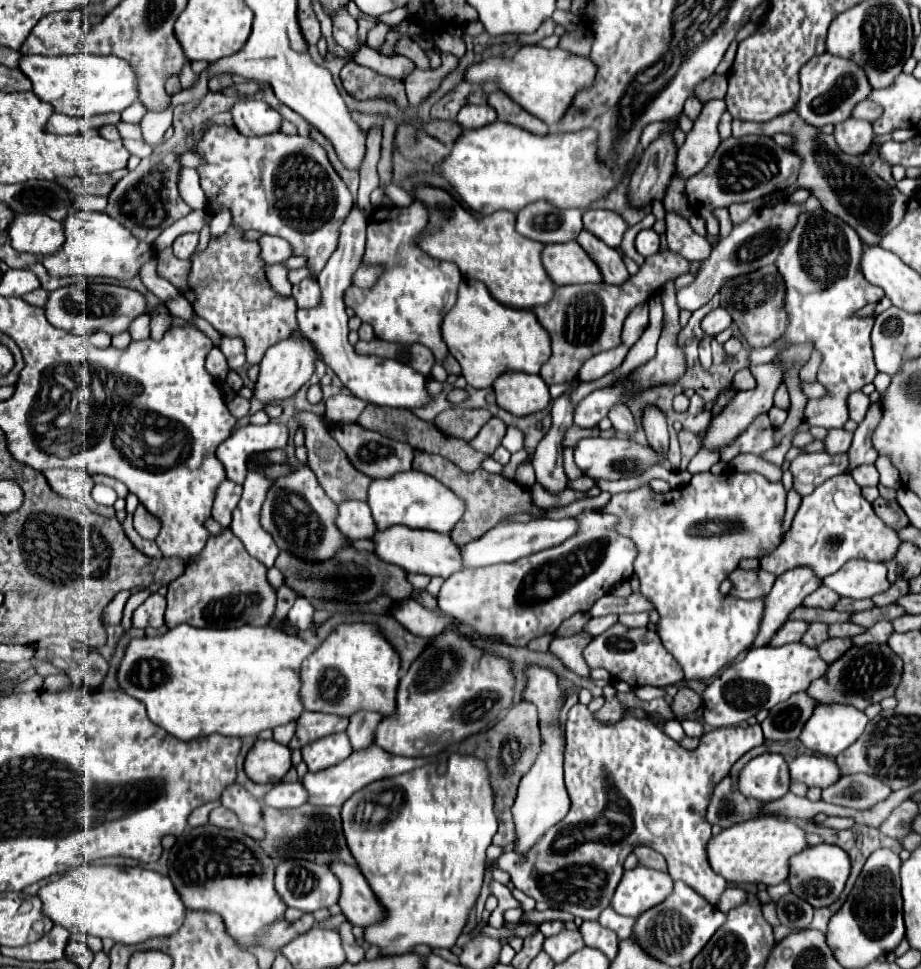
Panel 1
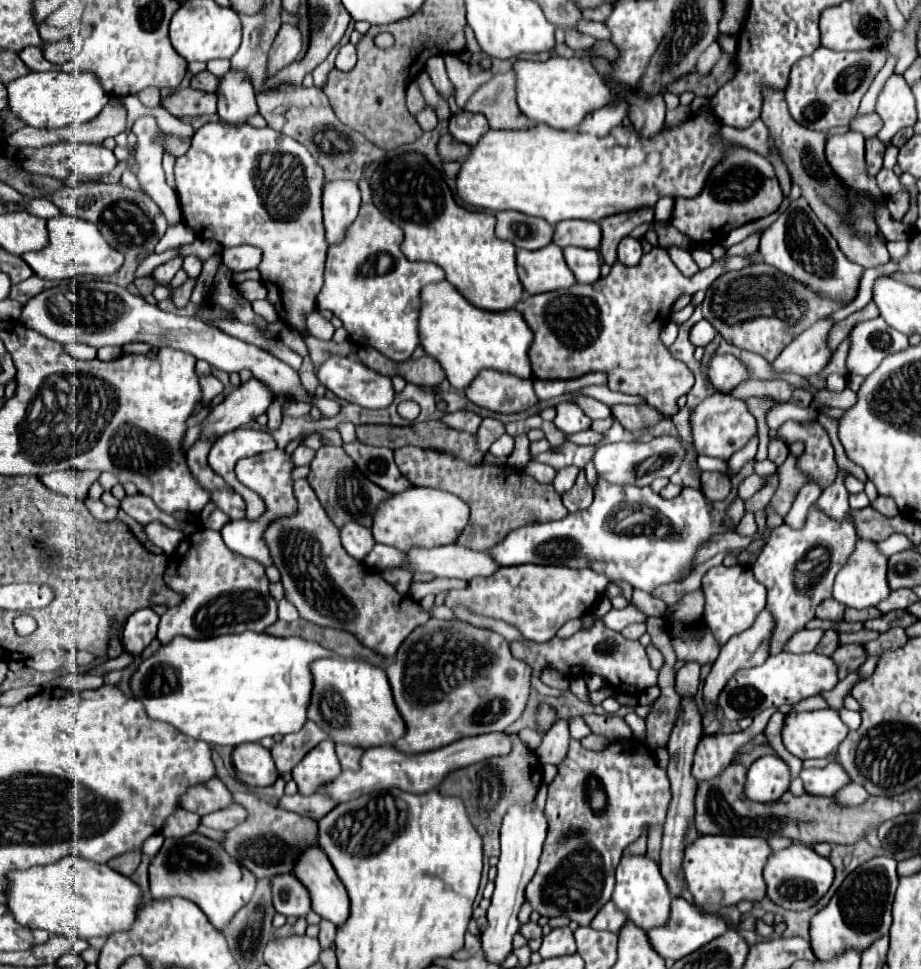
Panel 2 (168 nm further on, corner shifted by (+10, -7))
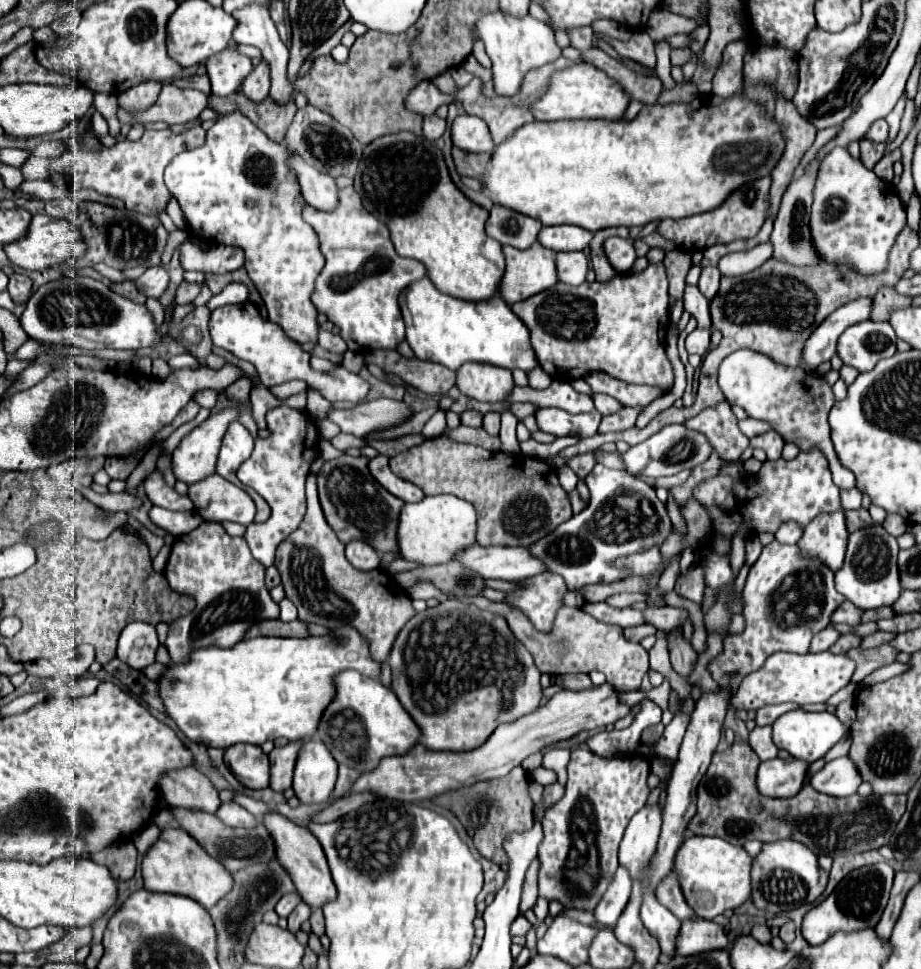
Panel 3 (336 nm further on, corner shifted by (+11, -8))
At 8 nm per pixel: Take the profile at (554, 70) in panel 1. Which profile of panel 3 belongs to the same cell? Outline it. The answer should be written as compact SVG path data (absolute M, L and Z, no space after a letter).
M581 63L569 69L563 69L551 77L549 91L541 101L533 103L533 115L537 121L559 121L559 119L623 119L629 95L625 89L607 77L601 69Z

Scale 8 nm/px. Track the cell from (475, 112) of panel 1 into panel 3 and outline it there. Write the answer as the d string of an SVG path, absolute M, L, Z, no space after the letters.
M461 115L451 125L451 139L457 149L469 153L483 153L493 151L493 141L487 125L473 115Z

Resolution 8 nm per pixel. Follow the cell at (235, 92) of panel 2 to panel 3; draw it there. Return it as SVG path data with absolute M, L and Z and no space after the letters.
M227 45L221 53L205 61L207 75L211 79L211 93L227 97L237 93L241 81L253 71L251 59L237 51L237 45Z

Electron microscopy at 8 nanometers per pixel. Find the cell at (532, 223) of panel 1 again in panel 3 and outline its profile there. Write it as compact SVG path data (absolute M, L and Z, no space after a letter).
M495 203L485 223L485 233L497 239L501 245L527 249L537 241L537 233L541 231L541 227L541 221Z

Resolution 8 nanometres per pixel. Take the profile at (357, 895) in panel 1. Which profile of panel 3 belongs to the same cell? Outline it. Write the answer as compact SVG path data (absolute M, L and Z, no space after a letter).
M269 811L263 817L263 825L269 831L269 835L273 837L273 843L275 843L275 849L277 849L275 851L277 861L281 861L281 865L285 865L285 869L289 869L289 875L293 877L293 883L295 883L301 899L305 903L309 903L311 907L323 907L327 901L335 899L335 885L331 881L327 859L323 855L323 847L319 845L317 837L309 829L295 825L293 821L283 817L281 813Z

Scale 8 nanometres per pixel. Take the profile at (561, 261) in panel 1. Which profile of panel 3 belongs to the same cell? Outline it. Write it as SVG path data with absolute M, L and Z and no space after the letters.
M539 243L523 251L505 245L503 255L505 273L501 277L497 293L507 305L523 301L557 283L555 251L545 249Z

